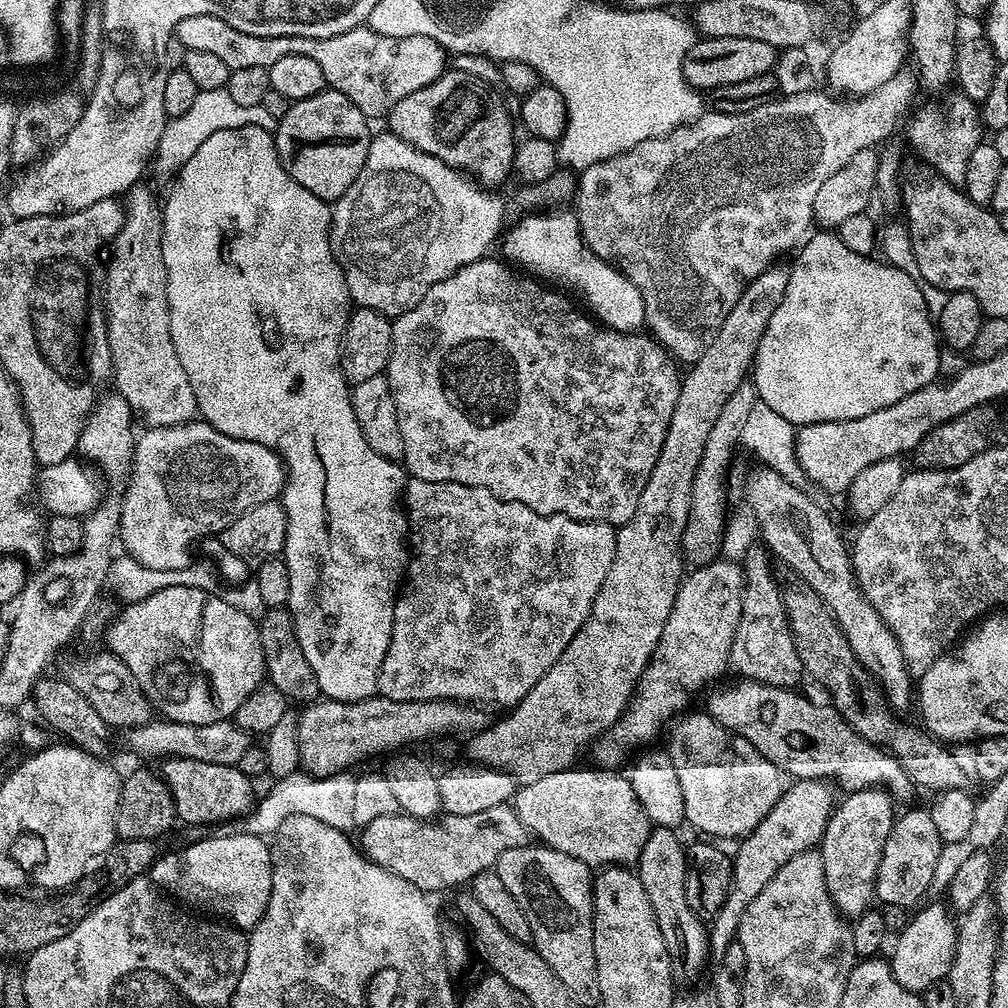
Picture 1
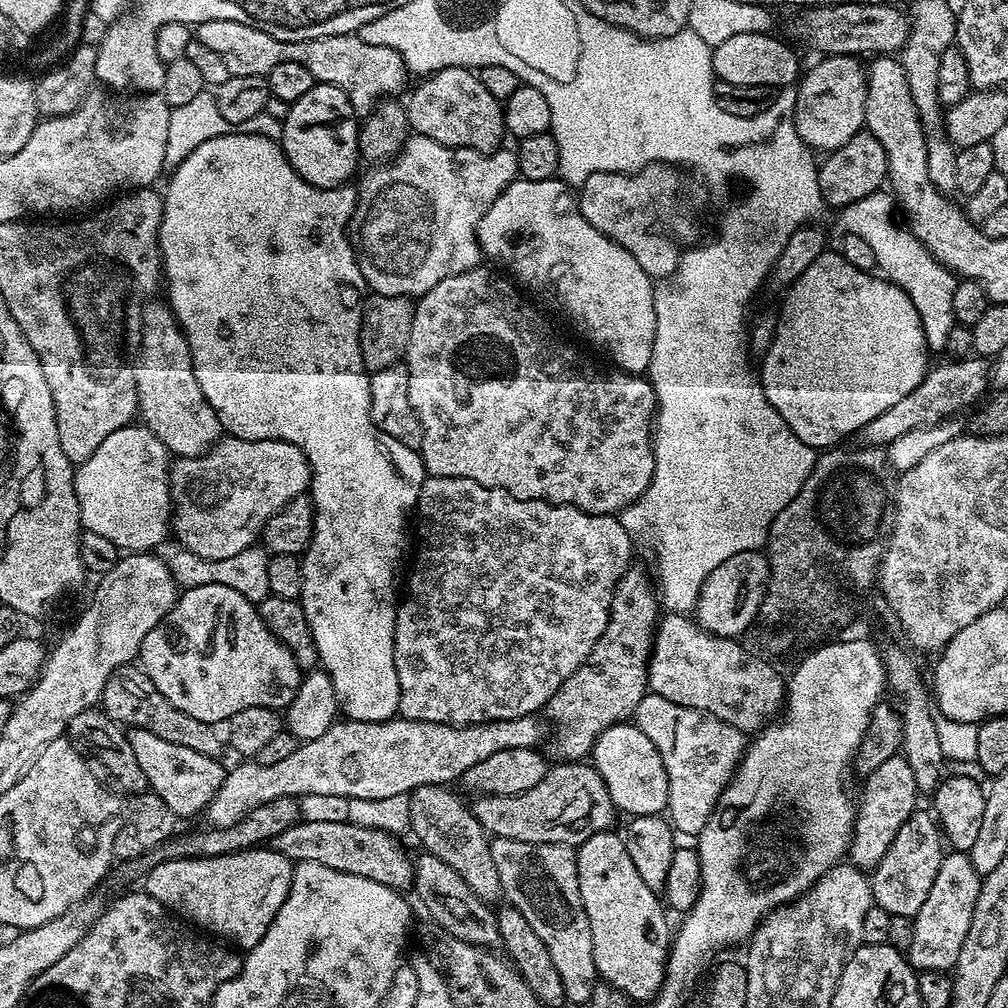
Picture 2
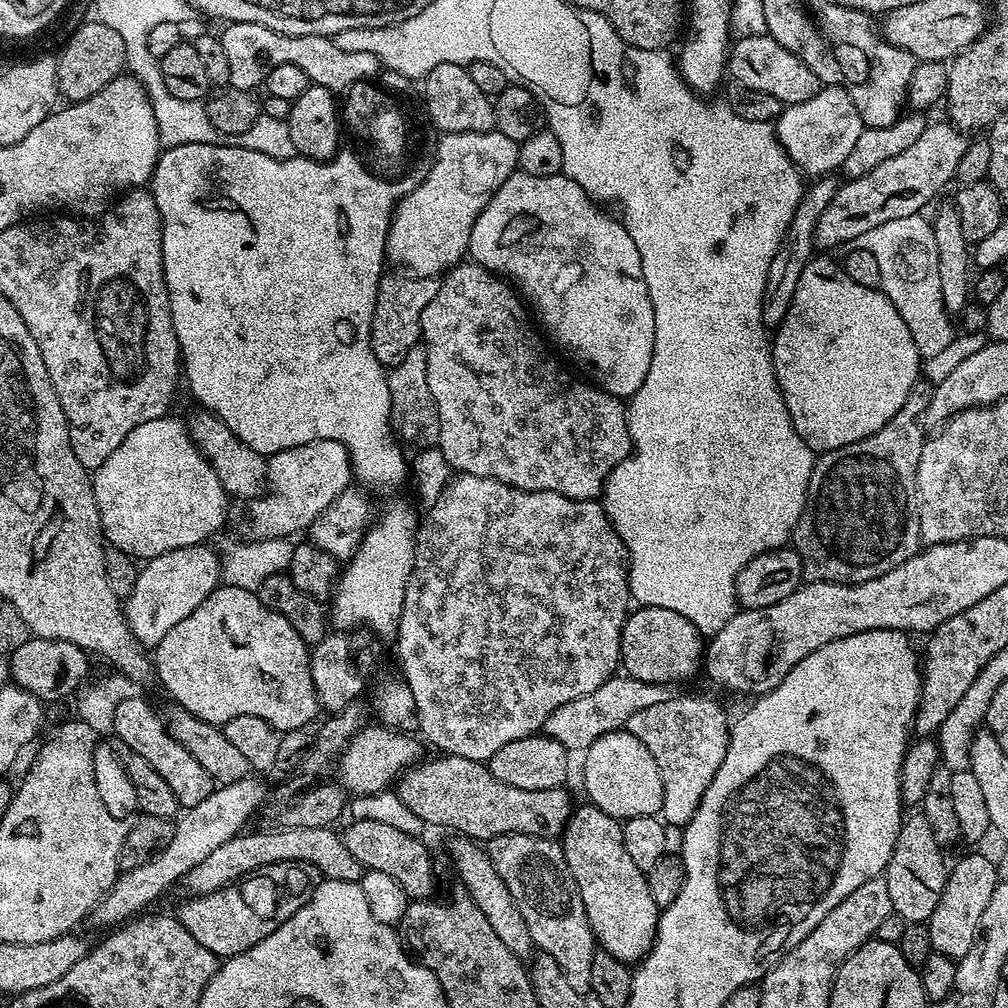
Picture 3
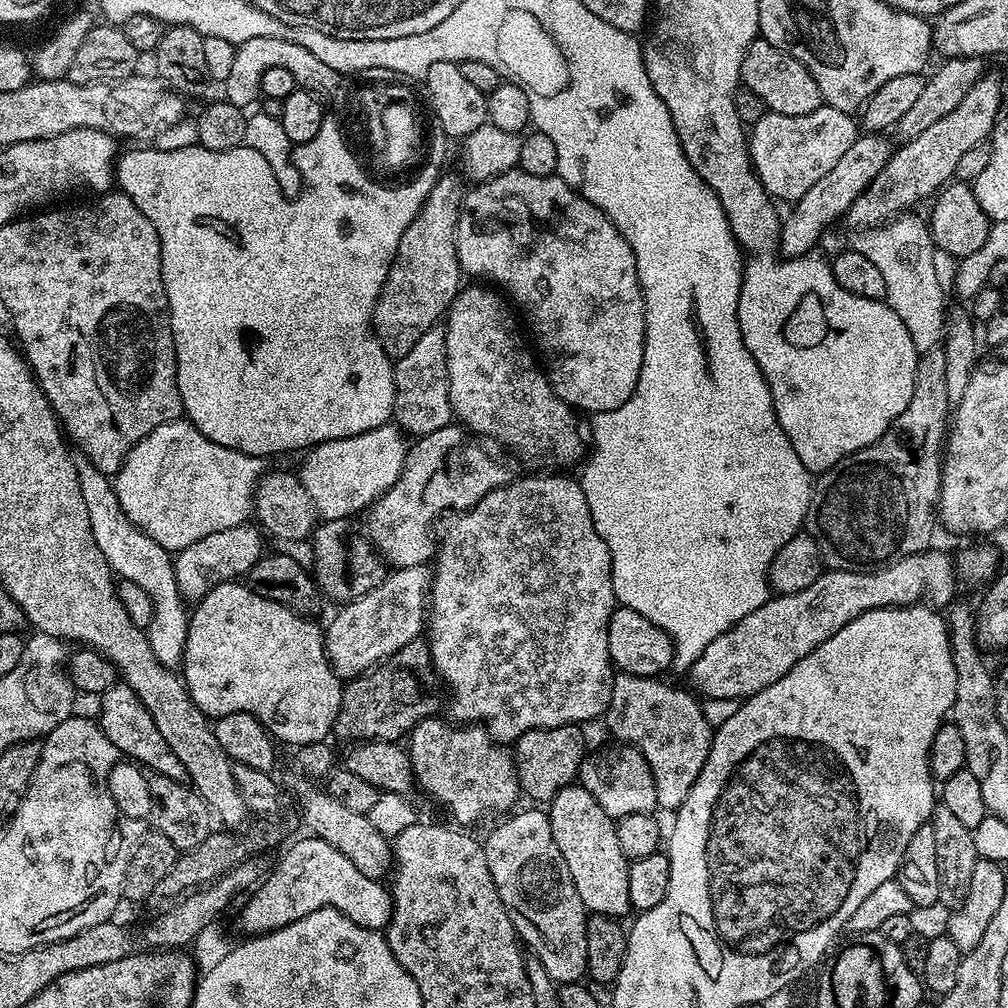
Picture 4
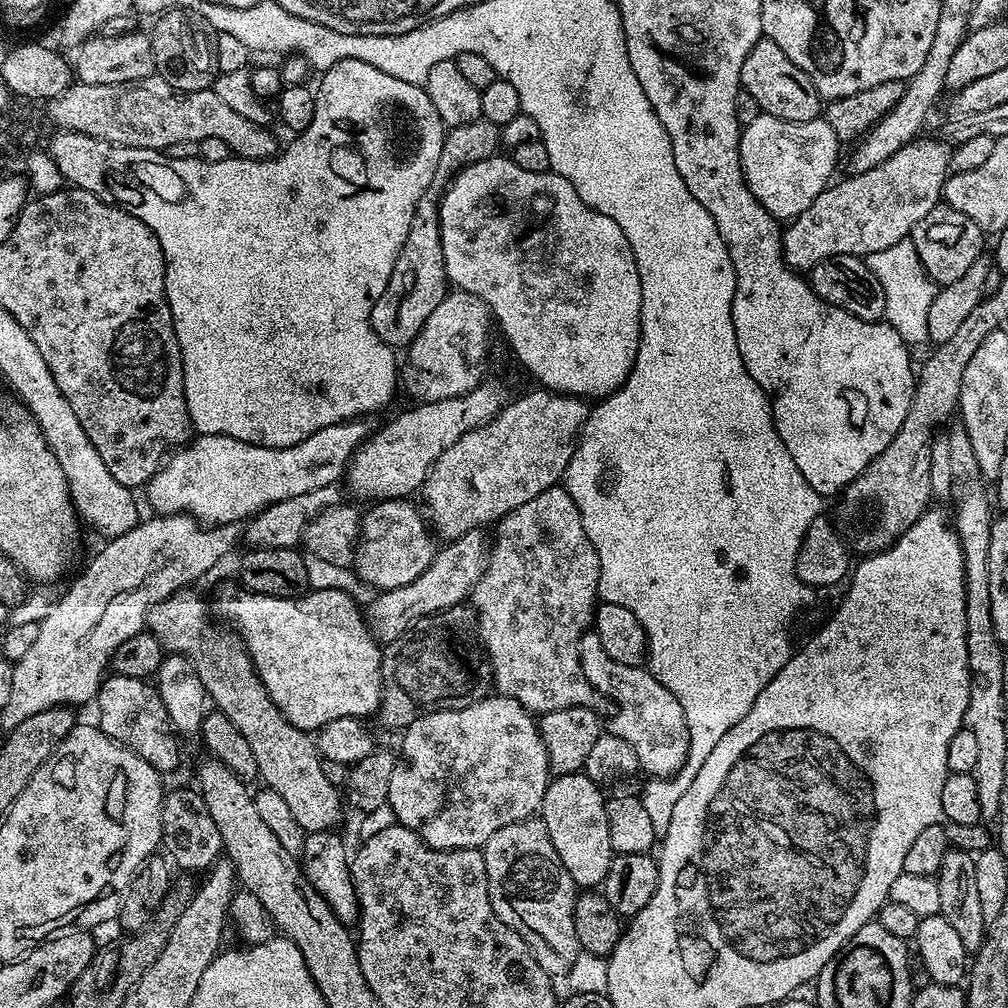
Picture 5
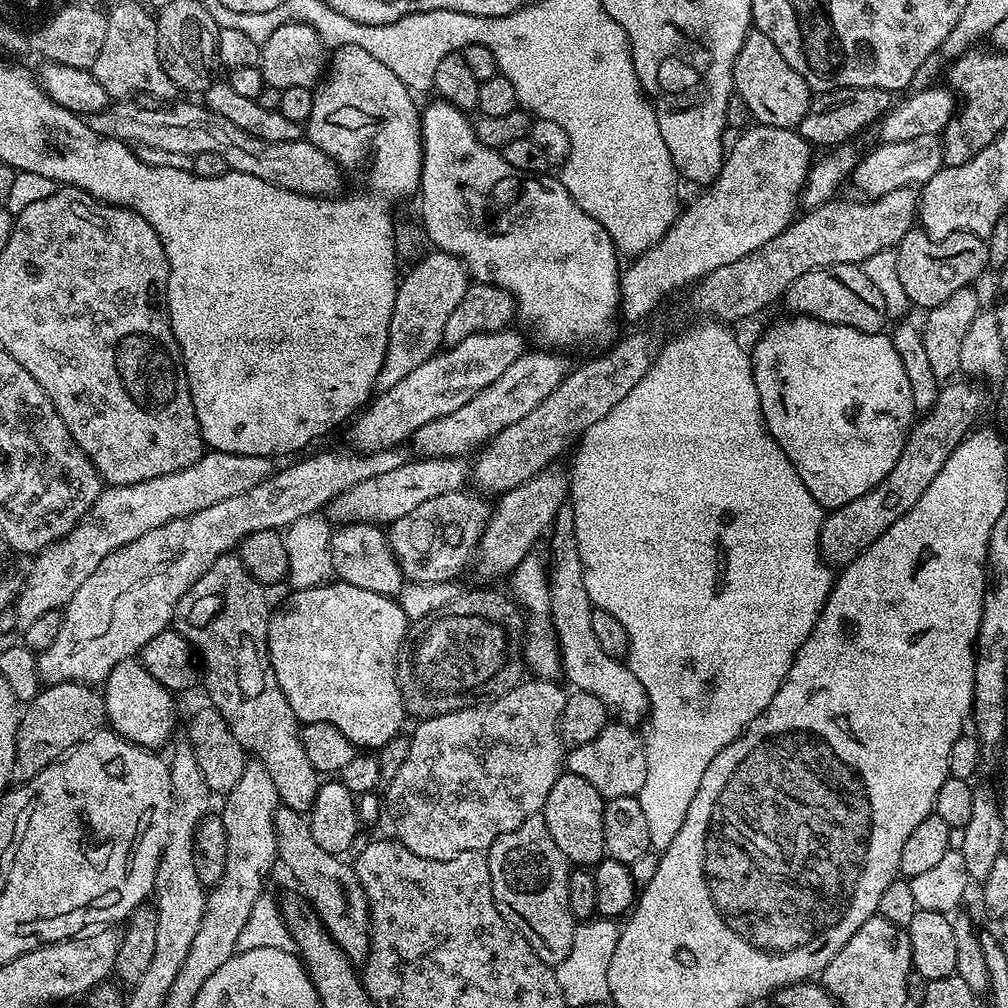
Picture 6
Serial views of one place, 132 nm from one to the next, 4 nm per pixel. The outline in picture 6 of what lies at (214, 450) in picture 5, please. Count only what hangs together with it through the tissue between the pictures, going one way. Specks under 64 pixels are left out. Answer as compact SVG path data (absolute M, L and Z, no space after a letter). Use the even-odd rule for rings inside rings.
M513 330L498 332L479 332L462 342L445 347L431 356L422 366L406 374L402 382L392 386L375 397L351 421L348 436L352 439L351 447L357 452L377 452L387 448L399 448L415 437L416 431L426 422L434 422L434 418L446 418L446 414L454 414L461 406L466 406L474 394L486 390L526 350L526 344Z

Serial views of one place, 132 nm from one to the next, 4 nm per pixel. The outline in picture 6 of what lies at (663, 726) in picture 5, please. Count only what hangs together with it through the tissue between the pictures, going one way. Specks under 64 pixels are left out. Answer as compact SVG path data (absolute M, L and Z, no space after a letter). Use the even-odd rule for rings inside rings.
M565 506L560 509L560 512L552 522L551 536L552 564L550 560L550 571L548 573L550 614L552 615L552 628L556 632L556 641L560 647L560 666L563 679L568 679L573 684L571 686L573 689L585 692L586 694L594 694L594 698L598 698L598 702L602 702L602 706L606 706L609 717L613 721L629 726L643 725L648 715L648 695L642 686L642 682L638 682L638 678L634 678L634 674L628 669L627 663L610 658L610 654L602 651L602 646L598 646L598 642L594 638L594 626L590 626L593 606L592 600L586 594L582 558L580 557L578 542L576 541L574 514L571 507Z

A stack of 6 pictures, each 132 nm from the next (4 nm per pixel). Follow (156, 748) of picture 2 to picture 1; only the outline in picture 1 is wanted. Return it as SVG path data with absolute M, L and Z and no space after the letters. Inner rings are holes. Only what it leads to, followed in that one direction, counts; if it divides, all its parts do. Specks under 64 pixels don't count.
M177 756L163 761L162 775L168 783L177 817L188 824L220 824L223 820L243 818L253 811L253 781L235 764L194 762Z

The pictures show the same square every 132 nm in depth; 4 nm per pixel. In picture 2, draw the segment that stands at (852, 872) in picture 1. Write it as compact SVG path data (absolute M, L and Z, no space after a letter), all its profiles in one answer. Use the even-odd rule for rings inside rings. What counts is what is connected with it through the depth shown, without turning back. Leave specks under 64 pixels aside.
M903 754L886 758L878 770L867 773L863 779L864 797L858 800L858 823L850 844L850 860L861 870L871 870L882 862L882 854L890 850L890 842L894 842L894 834L898 834L902 822L917 811L918 789L914 782L914 770Z

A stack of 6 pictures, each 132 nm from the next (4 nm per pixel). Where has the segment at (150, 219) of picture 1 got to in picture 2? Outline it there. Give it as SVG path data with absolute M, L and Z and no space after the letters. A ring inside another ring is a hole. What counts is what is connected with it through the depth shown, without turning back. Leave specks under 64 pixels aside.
M149 302L144 306L144 323L140 329L140 350L138 353L138 367L136 370L136 393L138 394L138 416L144 427L149 428L161 442L168 447L173 457L200 456L209 452L213 444L221 439L222 429L220 419L206 402L202 394L202 386L198 386L198 378L192 369L192 355L188 340L180 323L176 321L171 307L167 303L156 304Z

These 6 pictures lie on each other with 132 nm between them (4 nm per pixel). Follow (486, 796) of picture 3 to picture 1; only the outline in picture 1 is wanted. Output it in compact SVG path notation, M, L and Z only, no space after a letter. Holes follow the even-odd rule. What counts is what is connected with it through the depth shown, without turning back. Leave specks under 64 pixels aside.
M573 766L558 774L546 774L546 778L538 778L538 782L521 784L517 787L516 795L512 797L510 803L518 814L522 826L526 826L529 833L545 848L570 854L570 858L578 858L590 866L635 865L642 854L642 846L646 844L650 821L638 802L627 775L599 766L580 767Z

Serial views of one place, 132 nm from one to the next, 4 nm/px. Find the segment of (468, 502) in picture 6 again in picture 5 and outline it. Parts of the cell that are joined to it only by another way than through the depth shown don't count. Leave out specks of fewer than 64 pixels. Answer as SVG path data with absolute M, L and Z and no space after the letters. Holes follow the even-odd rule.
M408 498L377 500L360 521L360 534L354 549L351 567L357 578L380 592L389 592L406 582L414 582L434 562L438 540L425 513Z

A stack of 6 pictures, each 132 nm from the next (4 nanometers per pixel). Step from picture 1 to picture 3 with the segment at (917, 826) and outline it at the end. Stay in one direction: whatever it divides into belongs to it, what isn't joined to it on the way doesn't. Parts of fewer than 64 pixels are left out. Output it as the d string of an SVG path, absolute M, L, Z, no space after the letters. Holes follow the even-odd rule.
M905 815L894 842L894 850L890 854L890 862L882 875L886 890L890 890L893 913L909 924L925 923L934 914L938 898L942 898L949 869L946 864L944 868L944 856L940 852L943 852L942 845L938 838L934 838L934 830L930 830L930 822L926 822L924 815Z

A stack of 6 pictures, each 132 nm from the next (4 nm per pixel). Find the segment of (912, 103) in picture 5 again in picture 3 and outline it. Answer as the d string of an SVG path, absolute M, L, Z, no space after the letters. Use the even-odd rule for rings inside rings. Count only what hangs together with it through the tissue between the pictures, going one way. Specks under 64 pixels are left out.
M823 176L813 181L799 200L798 209L794 212L784 240L775 252L774 258L770 260L770 267L766 276L766 287L762 296L762 320L764 327L774 330L785 320L785 314L789 312L790 302L793 301L794 291L797 290L798 280L802 270L812 259L815 249L815 230L817 218L829 205L830 199L839 188L839 181L835 177Z

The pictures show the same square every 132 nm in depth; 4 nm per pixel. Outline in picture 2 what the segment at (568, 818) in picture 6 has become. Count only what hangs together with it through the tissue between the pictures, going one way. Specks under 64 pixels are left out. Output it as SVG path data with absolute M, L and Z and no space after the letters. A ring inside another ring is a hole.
M616 830L599 832L590 838L586 838L586 842L578 845L576 848L576 869L578 870L578 890L582 894L582 906L586 910L586 918L590 918L590 938L594 942L594 966L596 967L597 977L599 977L603 983L622 990L622 994L626 994L633 1002L653 1000L664 984L664 974L668 962L668 953L670 951L670 928L668 932L668 920L664 917L666 908L662 903L661 897L658 895L657 889L646 886L646 882L642 882L642 877L638 875L634 861L632 861L630 854L626 850L623 835L621 835L619 831L616 832Z

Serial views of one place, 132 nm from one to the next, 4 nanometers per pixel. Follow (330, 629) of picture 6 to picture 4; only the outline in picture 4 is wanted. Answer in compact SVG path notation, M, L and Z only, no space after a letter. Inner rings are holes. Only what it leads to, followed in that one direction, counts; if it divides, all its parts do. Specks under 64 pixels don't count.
M247 583L214 586L191 609L188 621L182 679L194 706L209 718L235 712L254 714L281 745L327 741L328 732L330 736L336 727L344 684L324 653L324 632L316 623L315 619L299 616L278 602L270 602L270 598L262 598Z

